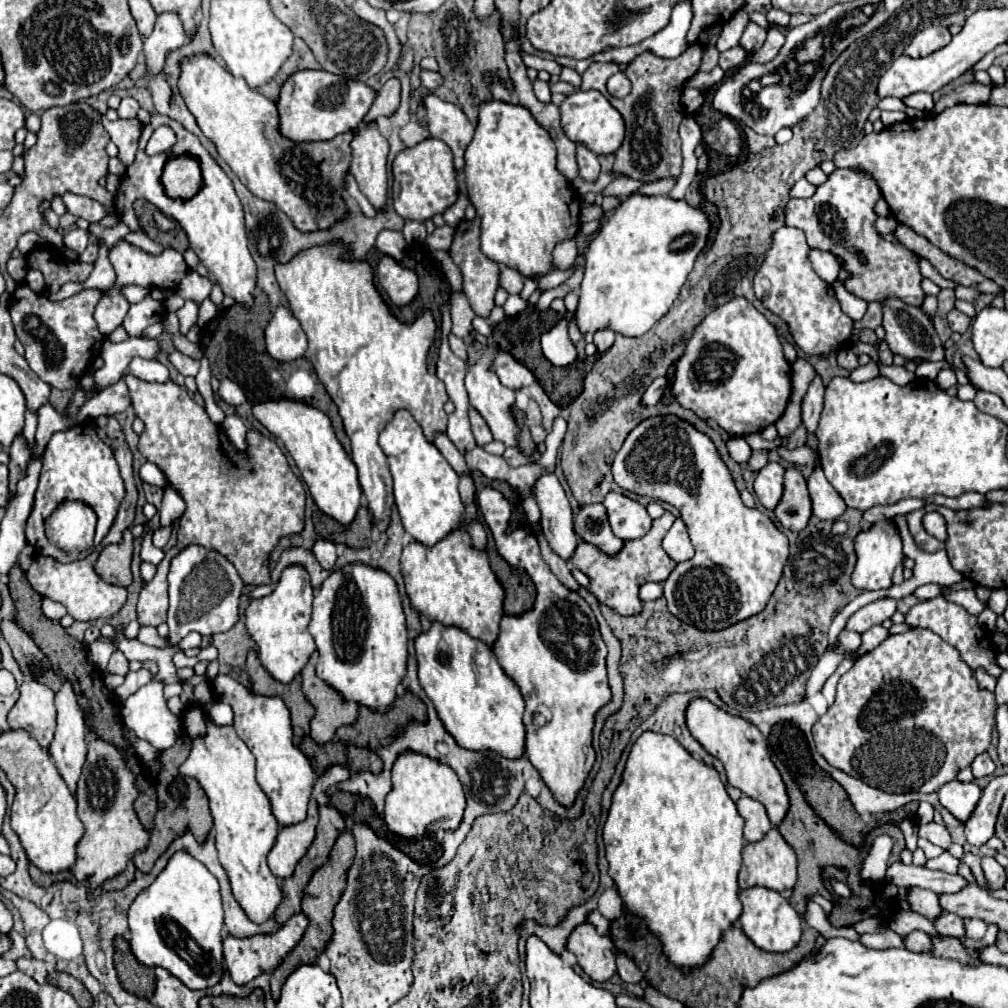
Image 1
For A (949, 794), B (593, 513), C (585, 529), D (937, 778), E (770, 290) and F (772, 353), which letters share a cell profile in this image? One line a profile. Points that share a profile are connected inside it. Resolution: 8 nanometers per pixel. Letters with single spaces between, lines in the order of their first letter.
A
B C
D
E
F

